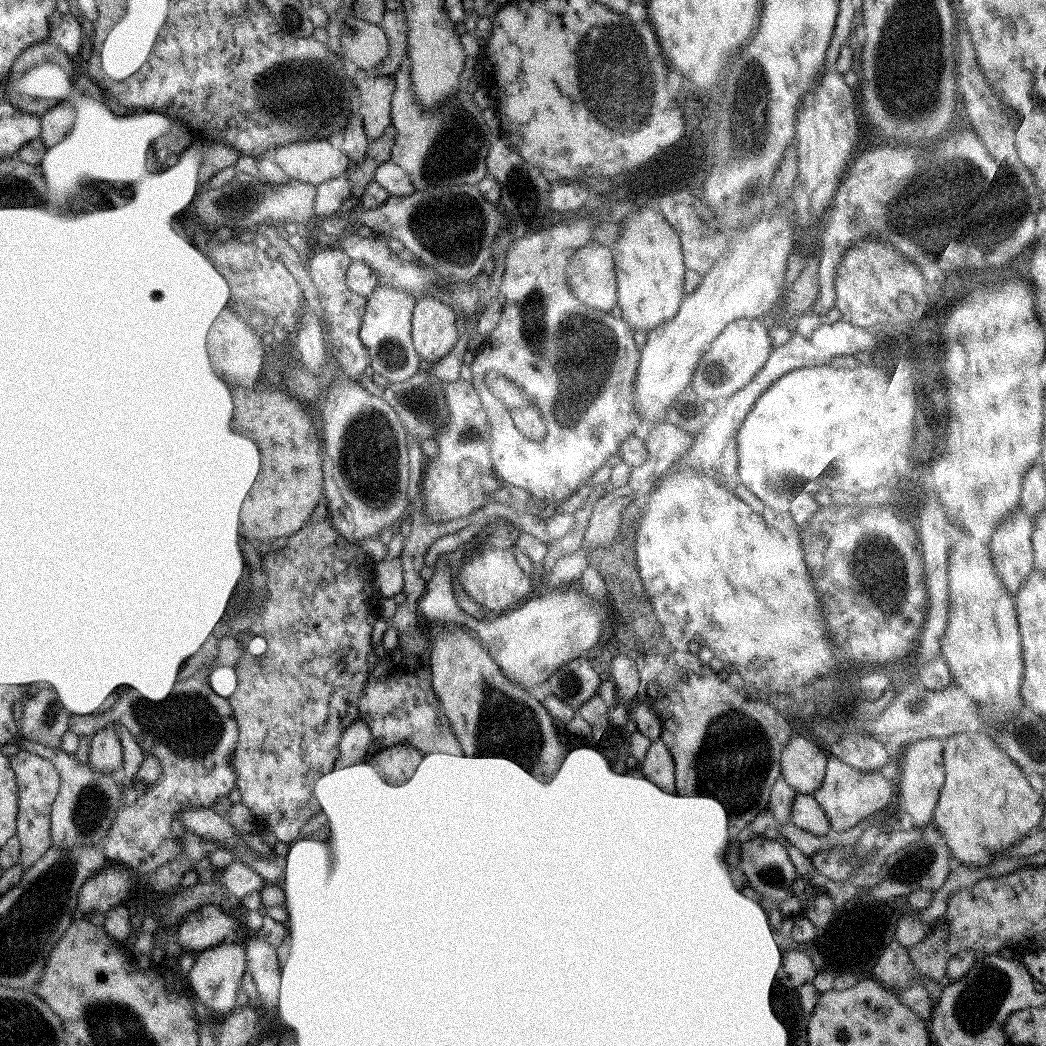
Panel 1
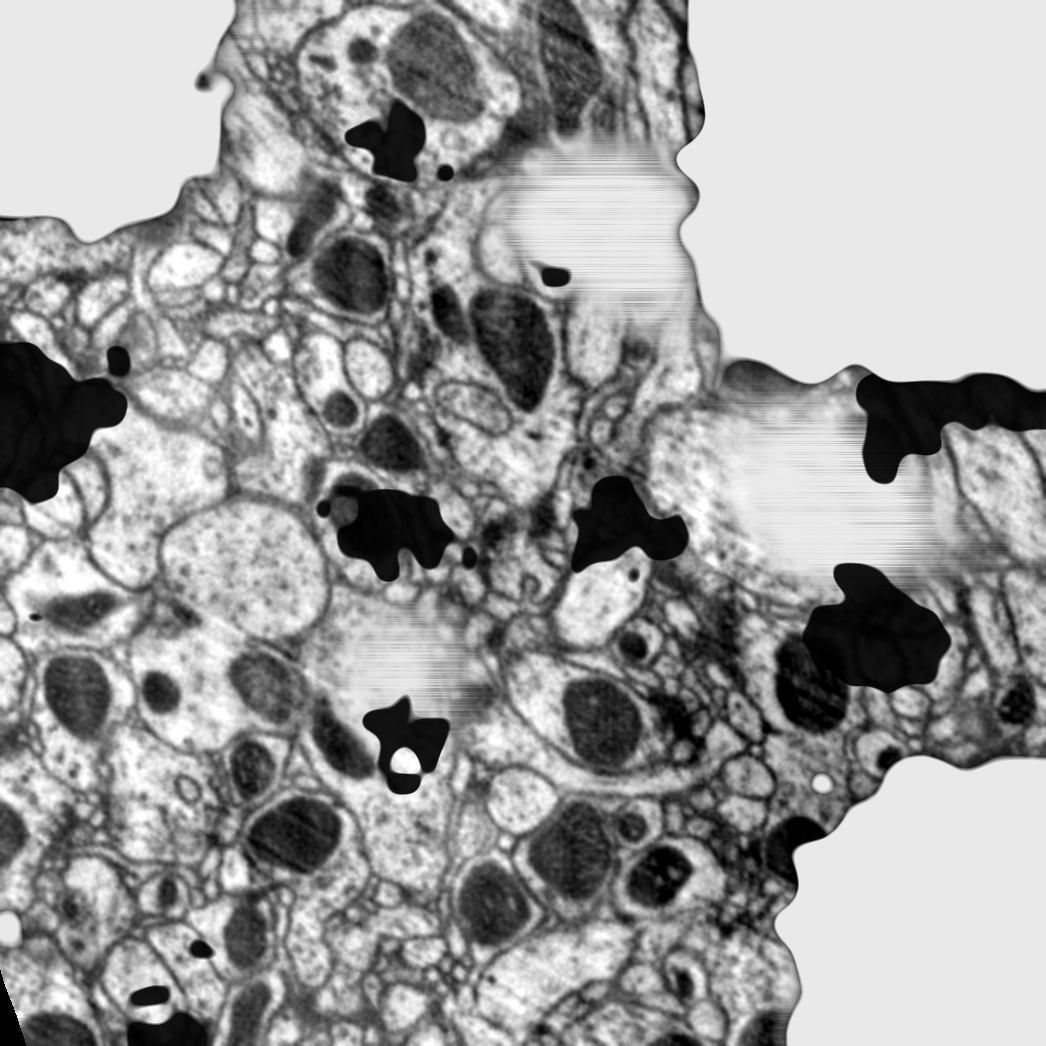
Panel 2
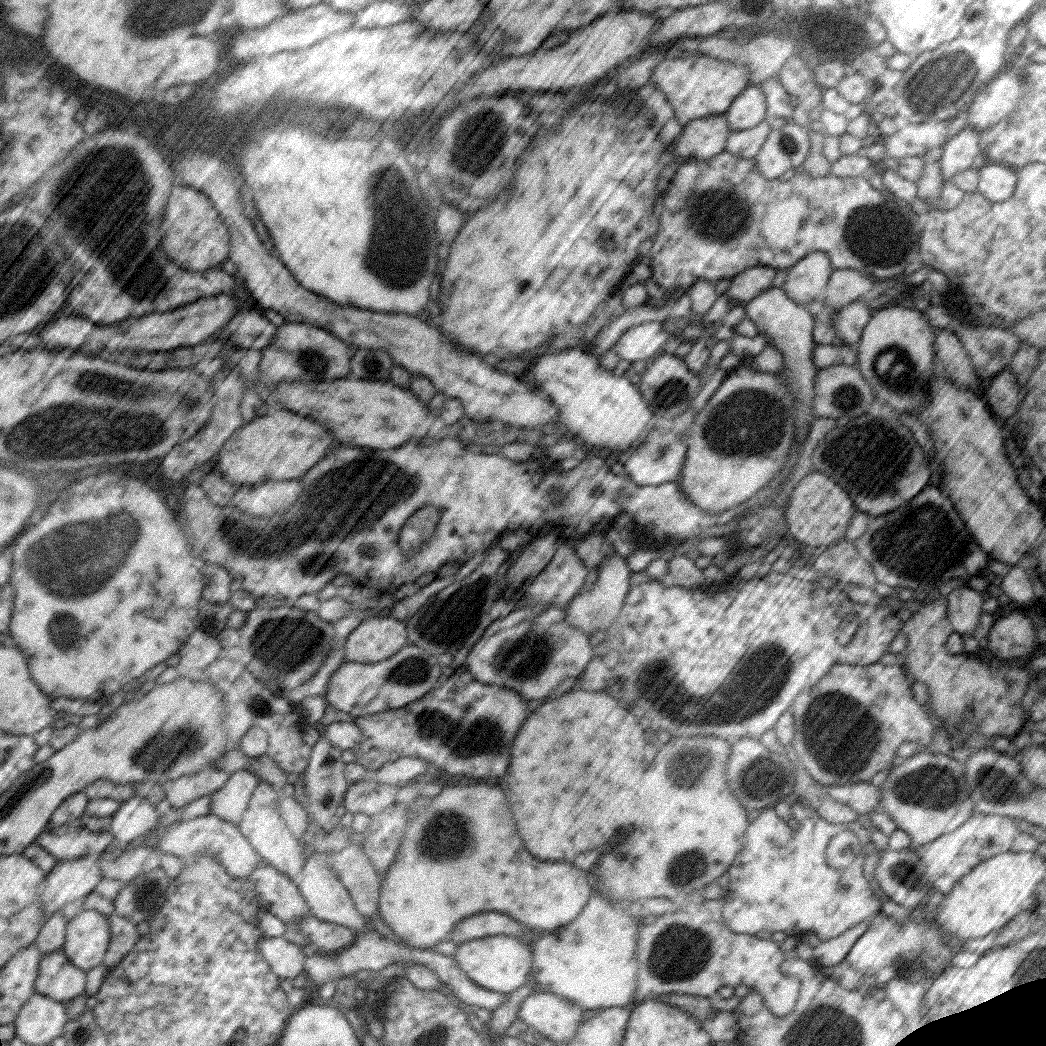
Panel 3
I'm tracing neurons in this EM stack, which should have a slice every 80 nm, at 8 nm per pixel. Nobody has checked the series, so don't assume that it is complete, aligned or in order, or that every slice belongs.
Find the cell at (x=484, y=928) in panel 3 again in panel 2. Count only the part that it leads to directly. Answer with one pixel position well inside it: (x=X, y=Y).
(x=89, y=474)

